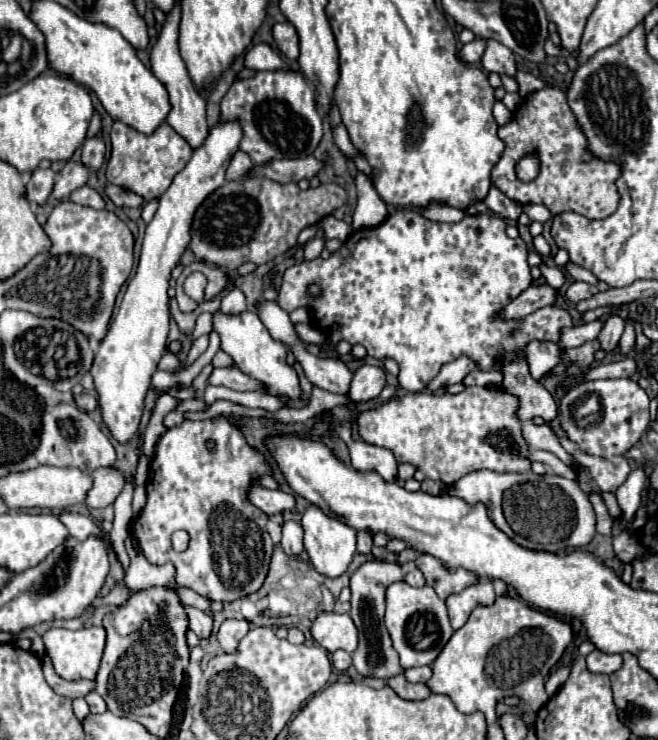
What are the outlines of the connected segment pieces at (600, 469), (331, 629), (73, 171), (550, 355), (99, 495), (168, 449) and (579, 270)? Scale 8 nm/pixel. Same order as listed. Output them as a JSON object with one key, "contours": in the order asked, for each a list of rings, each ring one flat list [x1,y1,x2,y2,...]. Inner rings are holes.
{"contours":[[[557,436,557,439,565,447,565,451,571,453,589,471,589,475,593,477,593,481,597,483,597,487,601,491,615,493,617,491,617,481,619,483,625,481,627,475,631,473,631,467,623,457,611,457,611,459,593,457,593,455,581,453,577,449,577,445,573,445,573,441,569,441,568,438,563,439]],[[321,611,317,613,309,631,313,641,323,649,327,649,329,653,337,649,353,653,357,649,357,629,347,613]],[[67,161,65,167,59,171,53,187,53,197,55,199,65,199,71,191,83,187,89,179,89,169,79,161]],[[531,341,527,345,527,363,529,363,531,375,539,381,549,369,553,369,555,365,561,363,561,353,563,353,563,349,557,343]],[[115,467,97,469,91,473,91,479,93,479,93,489,89,489,89,493,85,497,85,505,89,509,99,509,99,507,111,505,125,485,123,475]],[[224,415,202,421,184,420,179,427,167,429,159,439,157,453,149,465,147,505,133,523,133,535,145,557,153,565,171,561,177,569,177,583,181,587,189,587,213,601,227,603,257,591,267,575,273,541,267,533,267,515,249,503,247,493,253,479,269,473,269,469,265,457,247,445,243,433,235,429],[207,441,213,441,213,449,207,447],[179,529,191,535,189,547,183,553,177,553,171,547,171,533]],[[571,261,565,265,565,271,573,277,573,281,587,281,591,285,597,285,597,277,595,275,591,275,589,271,585,271,583,267,579,267,579,265,571,263]]]}

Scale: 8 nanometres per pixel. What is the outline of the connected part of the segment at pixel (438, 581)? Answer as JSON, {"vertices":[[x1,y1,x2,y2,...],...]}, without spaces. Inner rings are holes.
{"vertices":[[419,555,415,565,421,569,421,573,427,579,427,585,435,589,435,593,441,599,447,599,447,595,451,593,459,593,461,589,469,587,471,583,477,581,477,577,465,569,457,569,455,573,447,571,439,559,431,557,431,555]]}

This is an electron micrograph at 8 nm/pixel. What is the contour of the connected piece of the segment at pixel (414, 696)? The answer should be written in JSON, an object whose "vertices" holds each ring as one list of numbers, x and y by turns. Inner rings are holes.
{"vertices":[[403,673,397,675,397,677,391,677,387,681,387,685,401,697,401,699,407,699,407,701,421,701,426,699,431,694,430,689,425,683,409,683]]}

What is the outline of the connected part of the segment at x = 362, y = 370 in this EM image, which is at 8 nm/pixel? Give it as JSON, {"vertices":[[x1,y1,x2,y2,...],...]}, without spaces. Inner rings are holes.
{"vertices":[[361,365,353,373,353,381,349,385,347,397,353,403,365,403,375,399,385,387,385,373,381,367,375,365]]}

